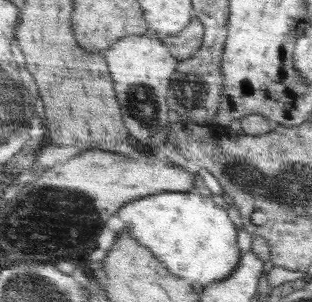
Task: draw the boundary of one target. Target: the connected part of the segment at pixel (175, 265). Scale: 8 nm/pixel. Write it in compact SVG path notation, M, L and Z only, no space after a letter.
M165 191L130 201L119 210L129 233L148 247L170 273L209 286L230 277L236 270L241 250L236 244L236 228L226 210L218 208L211 198L190 192Z

